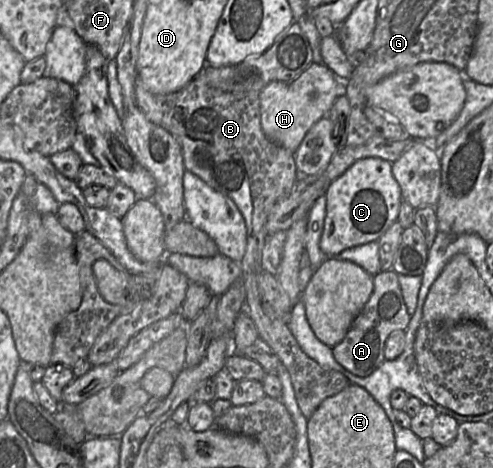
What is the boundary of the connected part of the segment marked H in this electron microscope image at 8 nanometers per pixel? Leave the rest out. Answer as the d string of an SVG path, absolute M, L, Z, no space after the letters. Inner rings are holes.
M312 63L293 81L272 81L262 89L262 130L269 140L295 153L310 128L327 116L337 97L338 83L333 71L323 63Z

